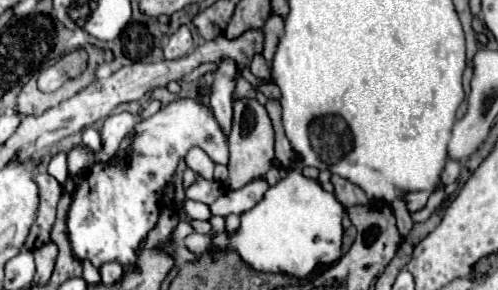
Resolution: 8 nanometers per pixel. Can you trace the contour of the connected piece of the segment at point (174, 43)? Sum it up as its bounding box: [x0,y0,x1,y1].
[163,26,193,60]

